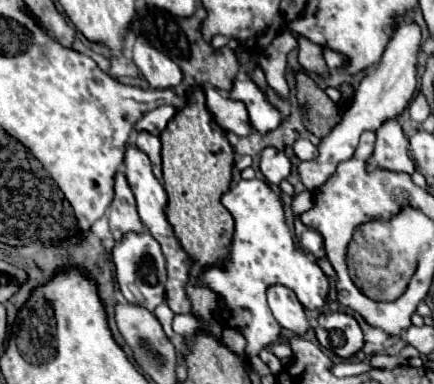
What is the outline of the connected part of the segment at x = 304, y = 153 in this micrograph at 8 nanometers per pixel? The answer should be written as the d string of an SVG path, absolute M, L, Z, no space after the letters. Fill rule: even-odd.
M295 140L293 150L295 150L295 154L299 154L299 160L315 160L319 156L317 146L309 140Z

